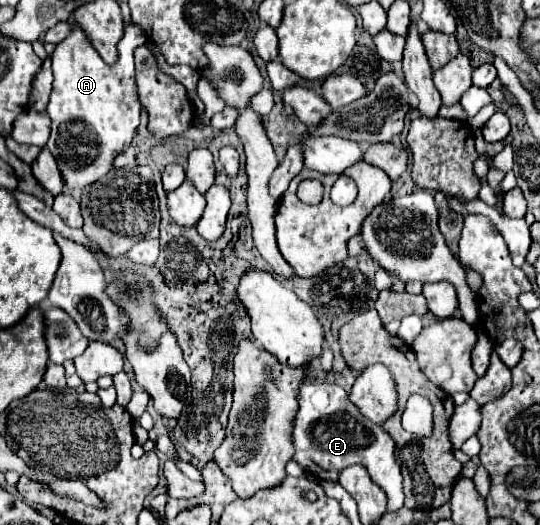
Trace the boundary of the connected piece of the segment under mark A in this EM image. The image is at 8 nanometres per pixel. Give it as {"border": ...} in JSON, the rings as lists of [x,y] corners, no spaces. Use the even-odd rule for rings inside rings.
{"border":[[[70,19],[72,33],[52,53],[54,83],[48,103],[52,133],[46,143],[54,155],[68,189],[82,189],[104,177],[114,159],[132,143],[140,123],[140,101],[136,89],[134,49],[148,40],[135,23],[124,24],[124,37],[117,45],[116,65],[106,65],[80,25]]]}

